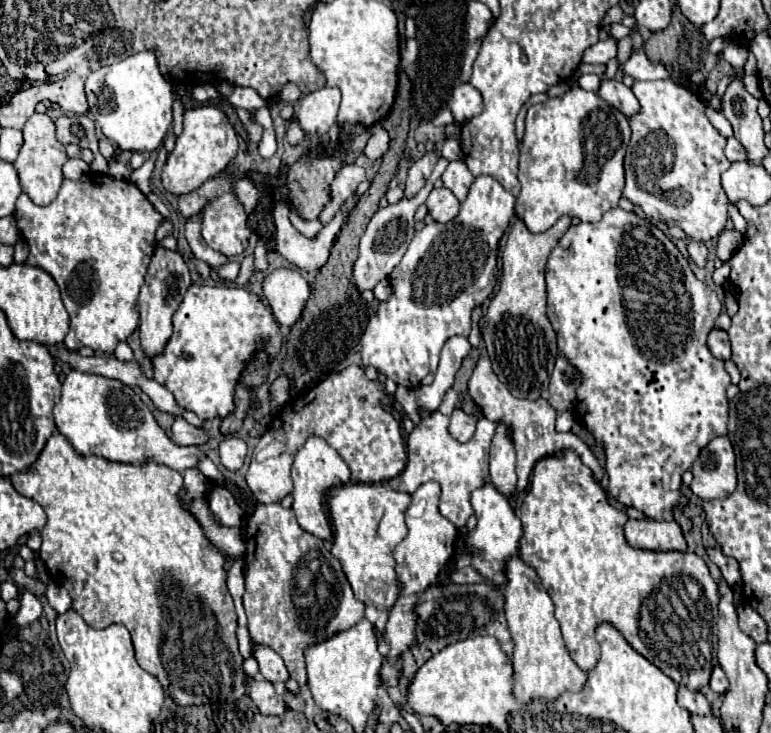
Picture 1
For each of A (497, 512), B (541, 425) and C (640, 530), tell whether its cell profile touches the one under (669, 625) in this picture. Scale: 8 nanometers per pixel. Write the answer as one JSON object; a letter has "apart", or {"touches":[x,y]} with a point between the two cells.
{"A":{"touches":[521,529]},"B":{"touches":[555,454]},"C":{"touches":[646,548]}}

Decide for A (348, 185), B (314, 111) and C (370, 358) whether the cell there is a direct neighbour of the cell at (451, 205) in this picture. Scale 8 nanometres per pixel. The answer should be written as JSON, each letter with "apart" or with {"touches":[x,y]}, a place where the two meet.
{"A":"apart","B":"apart","C":{"touches":[450,220]}}

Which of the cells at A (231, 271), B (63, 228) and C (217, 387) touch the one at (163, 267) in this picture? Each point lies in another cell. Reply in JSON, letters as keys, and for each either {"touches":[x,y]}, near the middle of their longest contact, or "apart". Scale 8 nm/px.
{"A":"apart","B":{"touches":[140,288]},"C":{"touches":[172,323]}}

